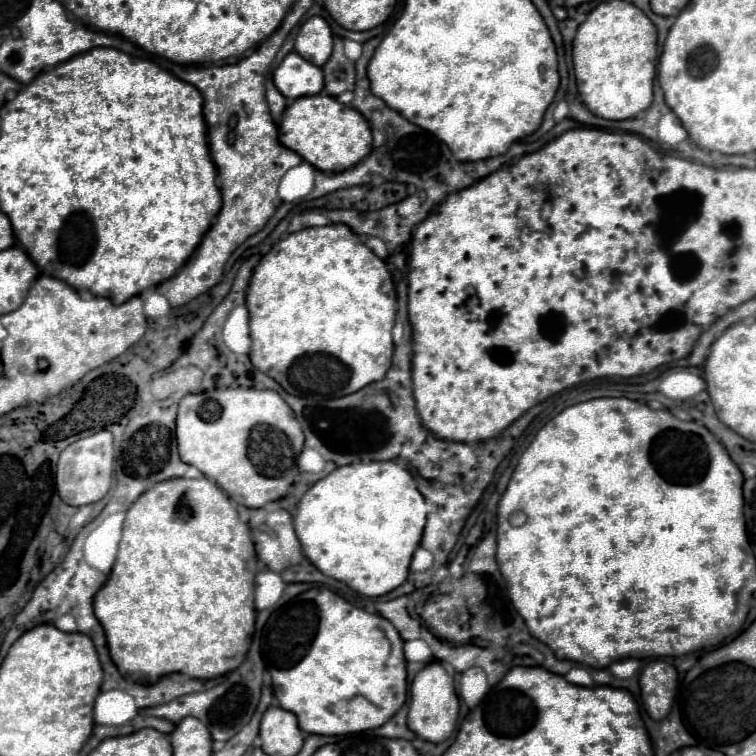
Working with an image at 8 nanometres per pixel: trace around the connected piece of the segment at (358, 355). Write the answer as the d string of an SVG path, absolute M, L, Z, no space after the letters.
M346 224L306 228L288 234L254 268L246 306L250 310L252 364L272 376L288 394L302 398L340 398L382 380L392 364L396 292L384 264Z

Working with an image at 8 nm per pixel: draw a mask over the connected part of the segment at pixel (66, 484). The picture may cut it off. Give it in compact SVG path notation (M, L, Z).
M100 430L88 438L76 440L60 454L58 460L56 472L58 496L70 506L84 506L102 500L112 484L112 468L114 468L114 448L112 434L108 430Z

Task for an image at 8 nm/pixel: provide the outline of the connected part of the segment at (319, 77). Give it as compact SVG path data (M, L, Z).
M290 52L274 72L274 84L290 100L318 94L324 88L324 74L312 62Z

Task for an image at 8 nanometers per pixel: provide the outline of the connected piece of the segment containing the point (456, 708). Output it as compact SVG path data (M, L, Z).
M442 662L426 664L412 680L410 686L410 710L408 710L408 728L426 742L444 742L452 736L460 712L460 700L454 688L454 678L448 674Z

